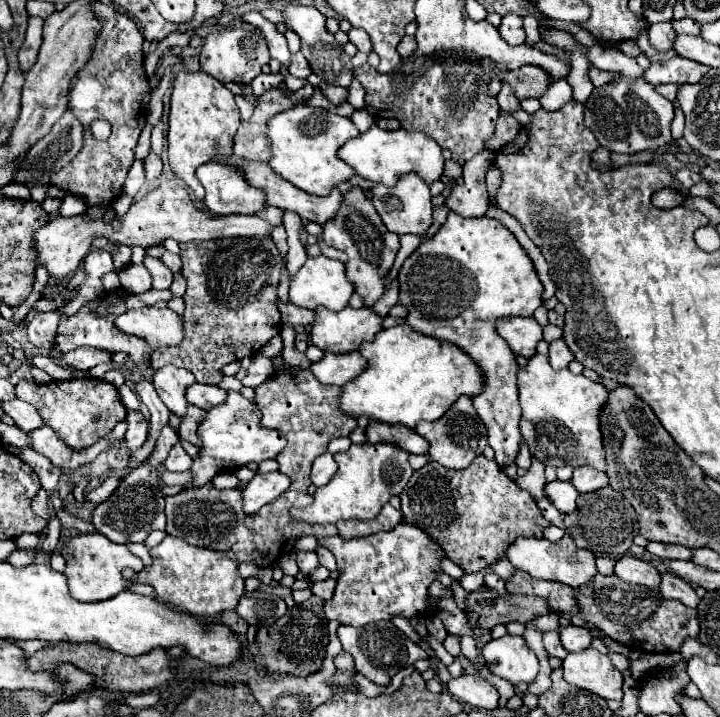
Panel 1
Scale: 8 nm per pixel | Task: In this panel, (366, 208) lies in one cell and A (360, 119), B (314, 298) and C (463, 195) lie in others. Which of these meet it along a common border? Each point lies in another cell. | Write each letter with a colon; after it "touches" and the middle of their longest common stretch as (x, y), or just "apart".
A: apart
B: touches (348, 278)
C: apart

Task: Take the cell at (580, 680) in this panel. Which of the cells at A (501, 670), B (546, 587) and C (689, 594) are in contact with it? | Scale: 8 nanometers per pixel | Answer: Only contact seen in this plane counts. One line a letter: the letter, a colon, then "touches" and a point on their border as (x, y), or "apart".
A: apart
B: apart
C: apart

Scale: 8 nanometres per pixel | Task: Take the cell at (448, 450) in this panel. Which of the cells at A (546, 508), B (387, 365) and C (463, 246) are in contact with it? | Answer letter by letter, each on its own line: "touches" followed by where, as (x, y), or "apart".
A: apart
B: touches (445, 413)
C: touches (480, 419)

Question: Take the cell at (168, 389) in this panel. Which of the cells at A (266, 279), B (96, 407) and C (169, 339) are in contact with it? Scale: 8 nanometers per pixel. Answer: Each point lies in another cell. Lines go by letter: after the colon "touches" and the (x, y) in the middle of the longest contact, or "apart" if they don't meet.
A: touches (177, 367)
B: apart
C: apart

